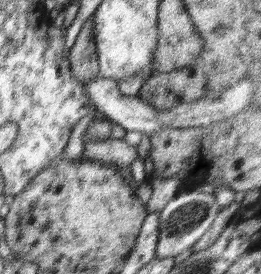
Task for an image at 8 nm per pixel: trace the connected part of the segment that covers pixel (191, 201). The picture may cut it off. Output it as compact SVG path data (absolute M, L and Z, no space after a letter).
M195 190L183 191L175 196L161 209L159 215L159 240L155 257L176 257L182 251L190 249L208 231L221 207L216 203L215 196Z

